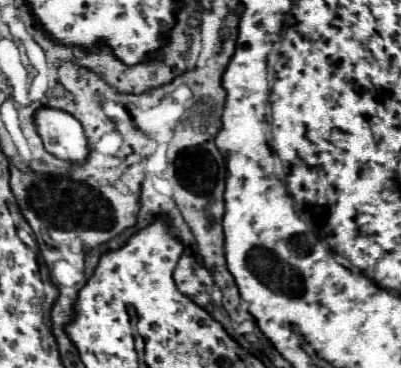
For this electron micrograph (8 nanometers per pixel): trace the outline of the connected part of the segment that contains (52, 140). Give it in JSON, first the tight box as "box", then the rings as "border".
{"box":[33,106,87,162],"border":[[[41,106],[33,114],[33,124],[49,154],[71,162],[81,162],[87,158],[87,138],[79,120],[75,120],[69,112]]]}

